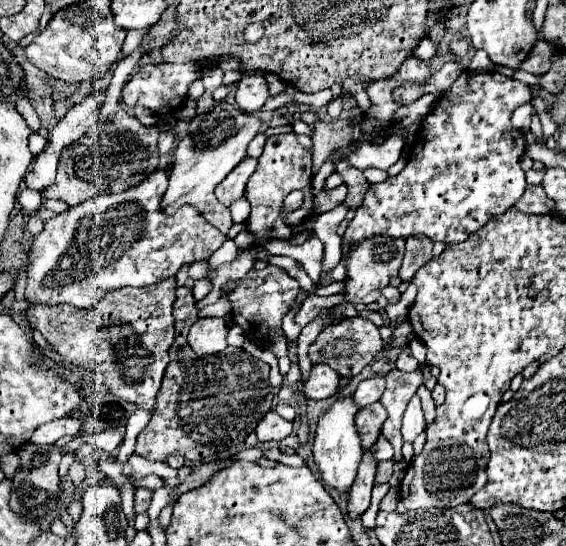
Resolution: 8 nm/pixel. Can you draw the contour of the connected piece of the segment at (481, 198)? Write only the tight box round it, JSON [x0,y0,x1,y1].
[343,70,531,253]

